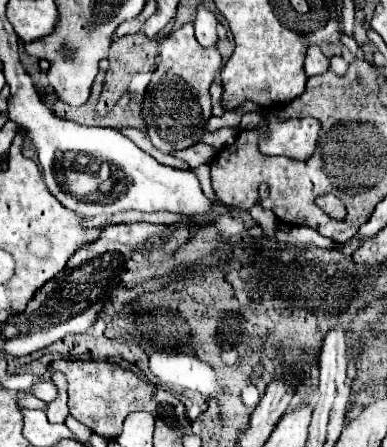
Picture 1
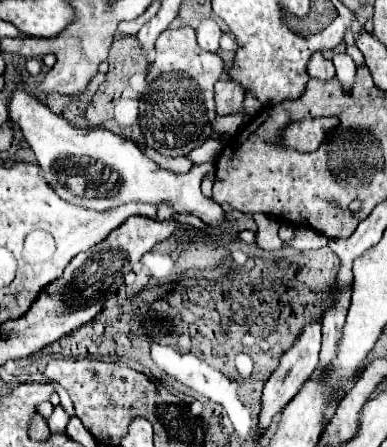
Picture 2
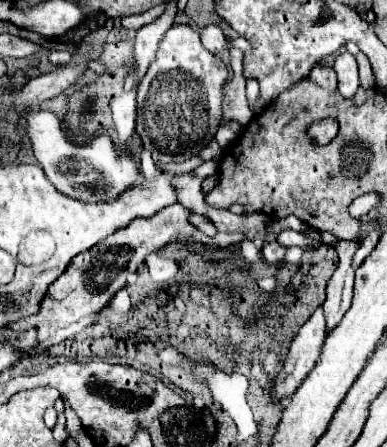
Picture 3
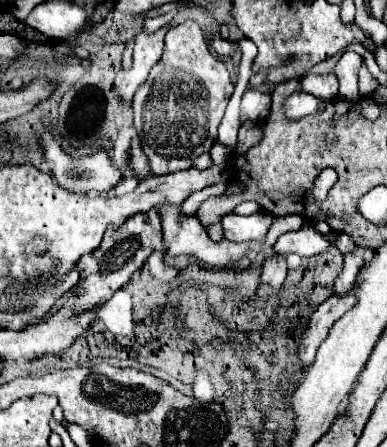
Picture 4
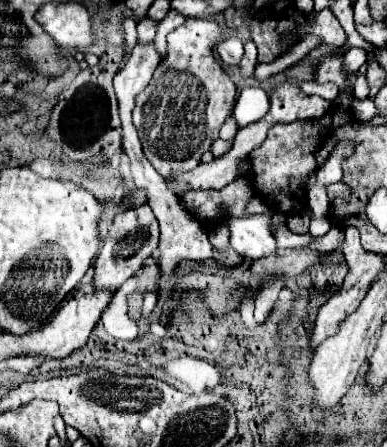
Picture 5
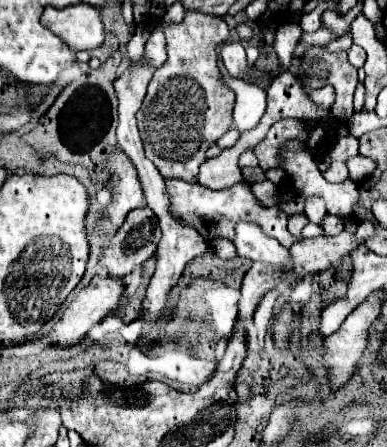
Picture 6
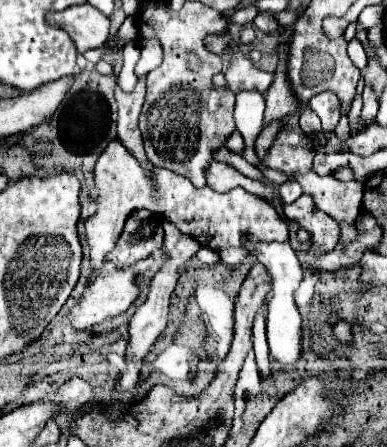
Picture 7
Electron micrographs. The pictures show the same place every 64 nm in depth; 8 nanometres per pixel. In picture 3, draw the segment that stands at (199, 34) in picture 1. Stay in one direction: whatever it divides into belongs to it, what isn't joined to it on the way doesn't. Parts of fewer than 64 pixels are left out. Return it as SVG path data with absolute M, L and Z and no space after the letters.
M206 26L206 28L202 28L200 38L202 38L204 48L210 50L212 54L218 54L218 52L226 50L226 38L224 38L224 34L222 34L222 30L218 26Z

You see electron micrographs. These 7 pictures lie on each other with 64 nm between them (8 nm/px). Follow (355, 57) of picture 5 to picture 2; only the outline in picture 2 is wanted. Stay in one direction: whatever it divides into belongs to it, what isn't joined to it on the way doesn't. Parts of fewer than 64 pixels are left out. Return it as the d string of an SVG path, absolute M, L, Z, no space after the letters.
M336 54L332 58L332 62L334 62L336 77L339 79L344 90L352 90L354 76L356 76L356 64L350 58L350 54Z

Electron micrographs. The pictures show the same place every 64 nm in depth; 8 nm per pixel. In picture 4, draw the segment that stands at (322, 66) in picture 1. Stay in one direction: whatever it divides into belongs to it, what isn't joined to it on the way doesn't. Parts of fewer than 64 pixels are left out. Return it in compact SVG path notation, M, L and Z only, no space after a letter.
M306 74L300 78L300 84L304 92L320 96L322 100L338 98L338 80L332 74Z

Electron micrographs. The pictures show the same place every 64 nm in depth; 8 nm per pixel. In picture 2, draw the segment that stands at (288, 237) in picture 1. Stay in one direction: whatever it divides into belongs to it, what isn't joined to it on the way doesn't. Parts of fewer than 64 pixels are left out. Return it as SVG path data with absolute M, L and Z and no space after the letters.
M301 225L295 229L294 238L290 242L283 242L283 244L301 251L317 250L328 244L328 238L312 228Z

